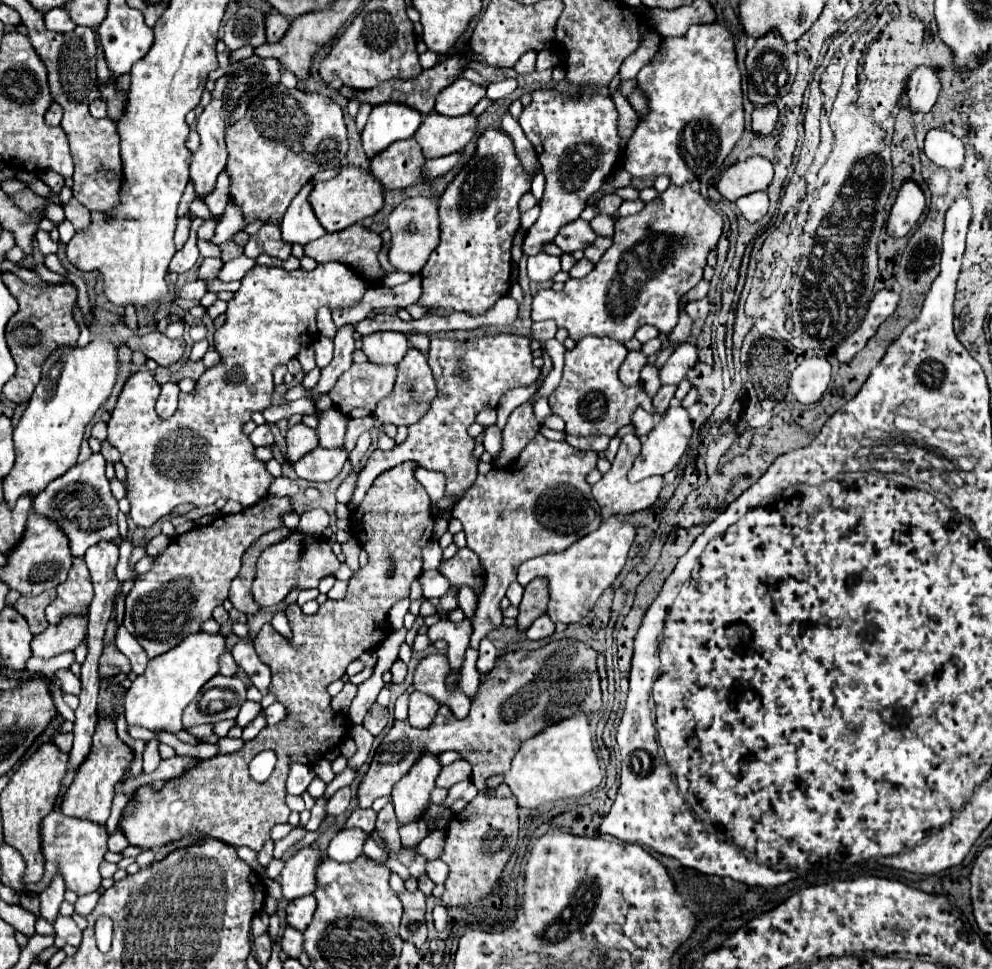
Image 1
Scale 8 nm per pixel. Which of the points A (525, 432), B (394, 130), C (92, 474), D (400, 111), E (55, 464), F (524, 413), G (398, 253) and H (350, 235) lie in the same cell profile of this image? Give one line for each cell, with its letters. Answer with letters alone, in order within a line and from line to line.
A F
B D
C
E
G
H

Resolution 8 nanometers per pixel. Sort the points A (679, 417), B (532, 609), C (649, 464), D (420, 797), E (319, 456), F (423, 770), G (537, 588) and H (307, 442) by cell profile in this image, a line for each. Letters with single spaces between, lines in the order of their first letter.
A C
B G
D F
E
H

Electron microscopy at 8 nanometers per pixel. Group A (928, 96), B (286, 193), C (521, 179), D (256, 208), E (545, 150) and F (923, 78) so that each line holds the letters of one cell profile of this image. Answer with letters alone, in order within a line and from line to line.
A F
B D
C
E

